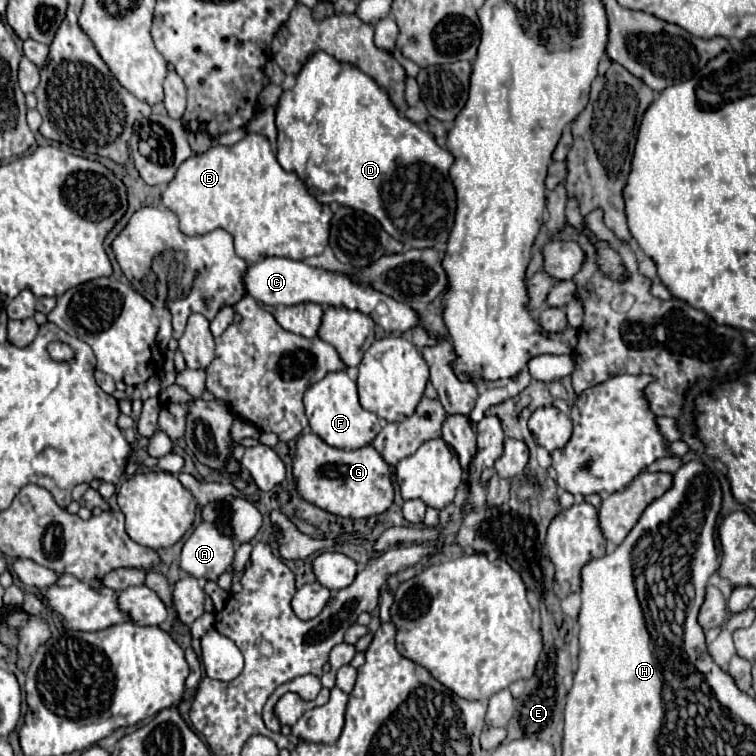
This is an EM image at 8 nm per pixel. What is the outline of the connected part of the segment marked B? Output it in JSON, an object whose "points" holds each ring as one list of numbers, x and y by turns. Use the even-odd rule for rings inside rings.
{"points":[[247,134,233,146,213,144,203,154,193,154,179,166,175,178,163,190,161,202,179,216,179,228,187,236,201,236,215,228,227,230,233,236,237,256,247,264,255,264,267,256,283,256,291,260,319,256,327,246,329,220,333,216,327,204,321,204,307,194,307,188,297,174,281,168,271,142,263,134]]}

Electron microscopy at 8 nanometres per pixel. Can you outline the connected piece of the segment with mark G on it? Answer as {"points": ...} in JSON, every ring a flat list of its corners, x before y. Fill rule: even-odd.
{"points":[[301,434,297,438,297,452,293,458,293,478,299,496,331,514,345,518,369,518,385,512,393,504,391,472,385,460,377,456,373,446,357,450,339,450,325,444,315,434]]}

